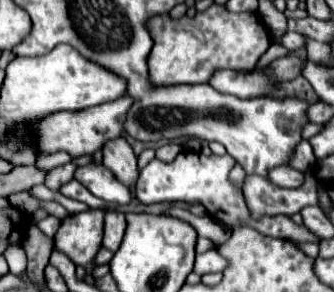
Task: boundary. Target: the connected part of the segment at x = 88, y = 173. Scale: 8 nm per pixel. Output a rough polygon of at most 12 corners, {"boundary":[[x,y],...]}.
{"boundary":[[102,164],[80,166],[74,178],[106,202],[130,204],[132,194]]}

